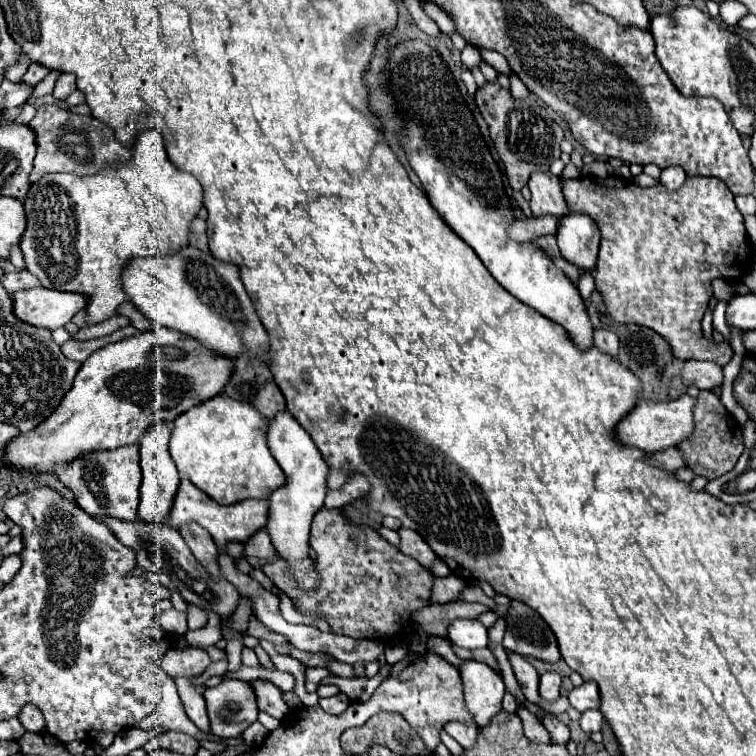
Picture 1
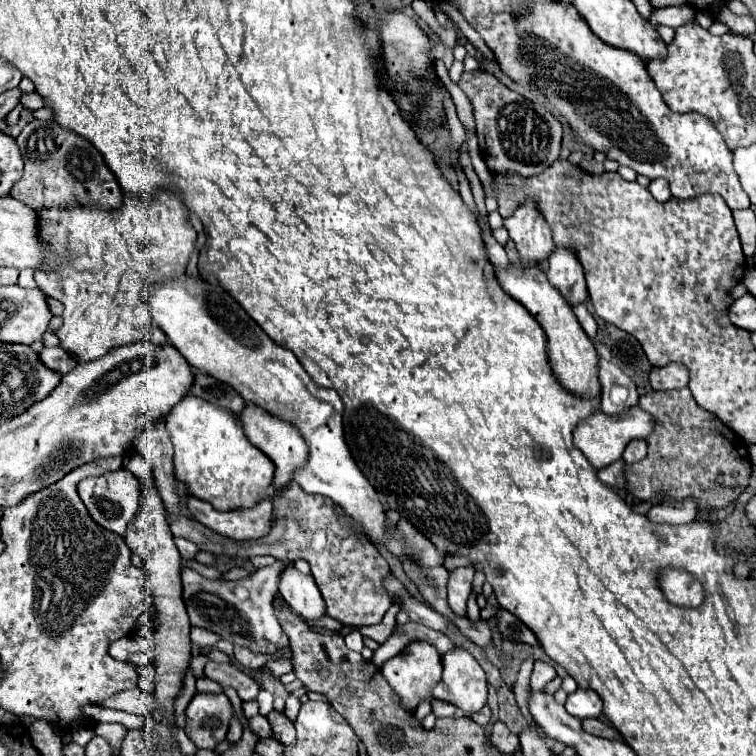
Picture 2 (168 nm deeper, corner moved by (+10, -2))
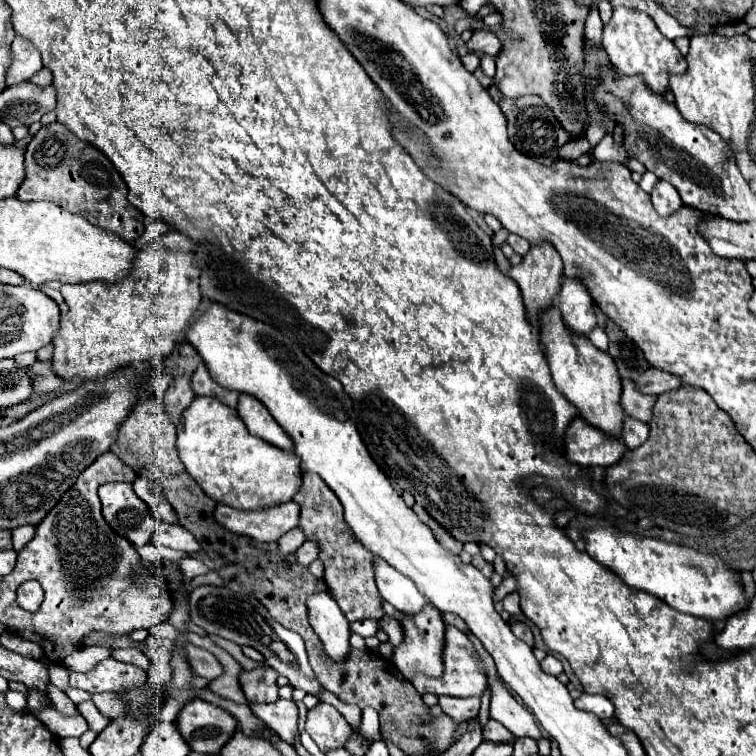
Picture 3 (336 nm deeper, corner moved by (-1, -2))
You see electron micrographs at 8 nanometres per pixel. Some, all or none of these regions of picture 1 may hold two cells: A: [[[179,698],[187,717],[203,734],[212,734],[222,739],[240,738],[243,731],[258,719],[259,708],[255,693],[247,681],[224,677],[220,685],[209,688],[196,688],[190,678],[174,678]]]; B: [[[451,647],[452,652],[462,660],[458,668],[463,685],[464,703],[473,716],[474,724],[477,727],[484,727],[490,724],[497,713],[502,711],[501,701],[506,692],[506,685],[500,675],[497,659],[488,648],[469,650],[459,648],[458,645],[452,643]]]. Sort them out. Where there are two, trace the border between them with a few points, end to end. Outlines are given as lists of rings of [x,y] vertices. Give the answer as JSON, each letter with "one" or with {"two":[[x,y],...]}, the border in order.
{"A":{"two":[[202,689],[201,693],[204,699],[210,733]]},"B":{"two":[[462,660],[479,660],[499,672]]}}

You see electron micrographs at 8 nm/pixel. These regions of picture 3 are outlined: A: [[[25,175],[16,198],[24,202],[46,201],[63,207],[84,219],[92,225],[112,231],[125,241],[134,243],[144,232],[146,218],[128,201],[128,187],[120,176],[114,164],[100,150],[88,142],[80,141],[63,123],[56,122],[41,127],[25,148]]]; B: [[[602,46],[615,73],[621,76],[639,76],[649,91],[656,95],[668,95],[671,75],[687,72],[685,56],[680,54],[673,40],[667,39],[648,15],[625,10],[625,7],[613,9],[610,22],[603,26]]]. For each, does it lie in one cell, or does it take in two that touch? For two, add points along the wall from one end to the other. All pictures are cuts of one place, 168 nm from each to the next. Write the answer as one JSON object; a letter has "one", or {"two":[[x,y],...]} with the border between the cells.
{"A":"one","B":"one"}

